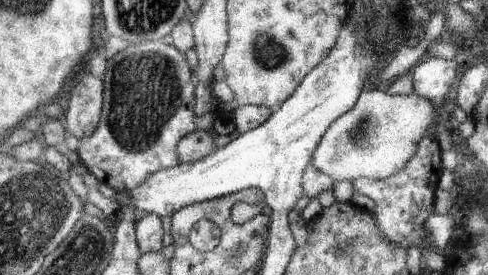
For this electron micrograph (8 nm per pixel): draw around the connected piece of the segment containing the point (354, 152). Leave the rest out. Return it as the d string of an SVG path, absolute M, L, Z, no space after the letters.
M371 88L360 92L351 110L336 118L327 130L320 136L317 146L313 149L310 158L313 168L333 181L351 182L356 178L369 178L369 180L383 180L397 174L409 158L413 158L419 140L425 136L427 128L435 120L435 110L429 100L417 96L415 92L405 95L389 95L386 92Z

